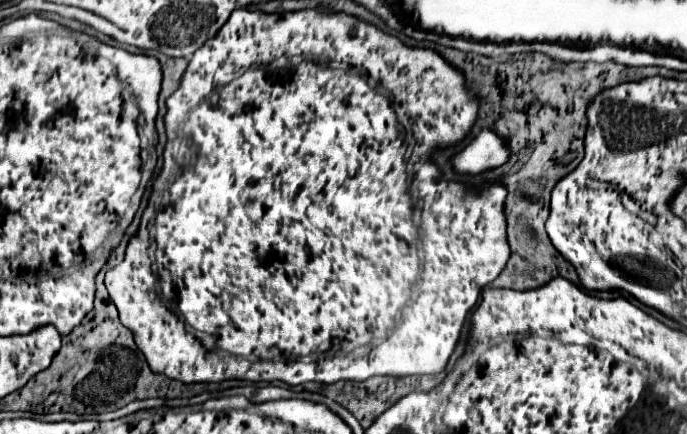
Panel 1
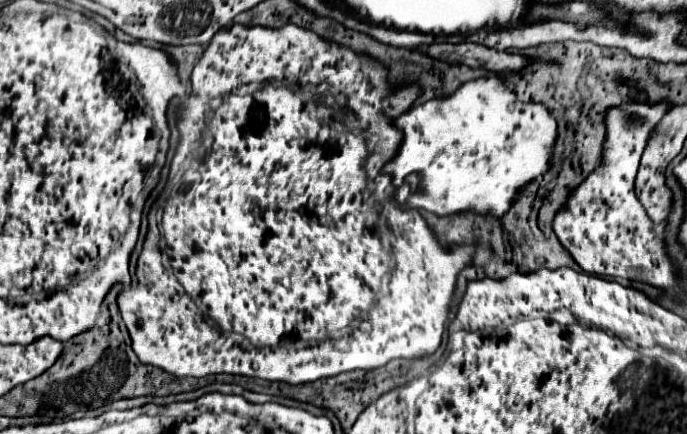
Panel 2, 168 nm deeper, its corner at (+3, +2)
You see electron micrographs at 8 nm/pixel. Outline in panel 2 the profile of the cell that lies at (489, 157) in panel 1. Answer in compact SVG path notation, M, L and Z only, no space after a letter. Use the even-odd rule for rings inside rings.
M494 76L466 82L450 98L432 100L408 110L396 120L396 126L404 130L404 144L394 158L392 168L388 164L388 172L398 188L394 198L400 206L424 208L438 216L474 210L478 214L492 214L500 218L510 208L516 190L548 168L550 150L554 148L556 138L556 122L552 114L540 104L524 104L516 100L514 92L506 90ZM412 172L420 174L420 186L424 186L424 192L416 196L408 194L408 186L404 182L404 178Z

